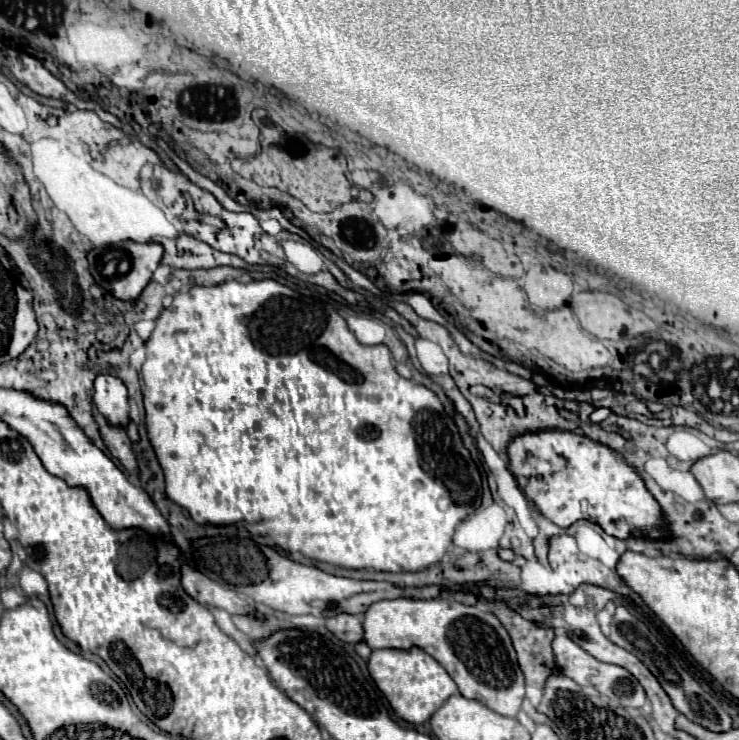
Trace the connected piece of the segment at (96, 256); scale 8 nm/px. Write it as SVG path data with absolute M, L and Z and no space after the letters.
M121 242L117 246L107 248L95 248L89 252L89 266L95 282L111 292L119 300L135 300L143 288L149 284L155 268L159 266L163 258L163 246L157 242L139 244L139 242Z

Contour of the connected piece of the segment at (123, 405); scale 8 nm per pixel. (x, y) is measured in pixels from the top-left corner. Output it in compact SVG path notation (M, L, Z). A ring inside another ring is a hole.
M99 374L93 382L93 402L97 412L115 426L127 426L129 422L129 404L125 384L109 374Z

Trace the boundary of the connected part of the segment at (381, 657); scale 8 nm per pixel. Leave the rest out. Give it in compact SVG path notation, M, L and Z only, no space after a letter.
M413 646L409 650L373 650L369 662L367 662L369 674L379 686L379 690L389 700L391 708L399 718L403 718L409 724L423 724L431 718L431 714L453 694L457 694L457 684L447 674L447 670L431 658L421 648Z

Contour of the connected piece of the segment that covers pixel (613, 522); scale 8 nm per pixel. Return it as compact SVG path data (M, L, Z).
M547 430L541 434L529 432L525 434L525 438L517 438L517 442L509 446L509 460L511 472L525 496L535 502L541 514L545 514L561 528L569 528L573 522L585 518L597 522L607 534L615 538L627 538L629 534L653 534L653 538L661 538L669 534L667 530L663 530L665 522L661 522L661 508L645 488L637 470L629 466L619 454L613 454L613 450L609 450L607 446L597 446L597 442L585 438L583 434L555 430Z

